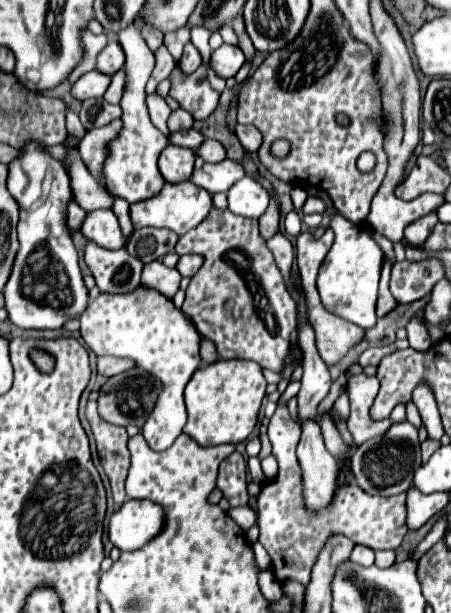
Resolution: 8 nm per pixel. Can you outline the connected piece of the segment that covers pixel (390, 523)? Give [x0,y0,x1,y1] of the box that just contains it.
[259,402,407,584]

